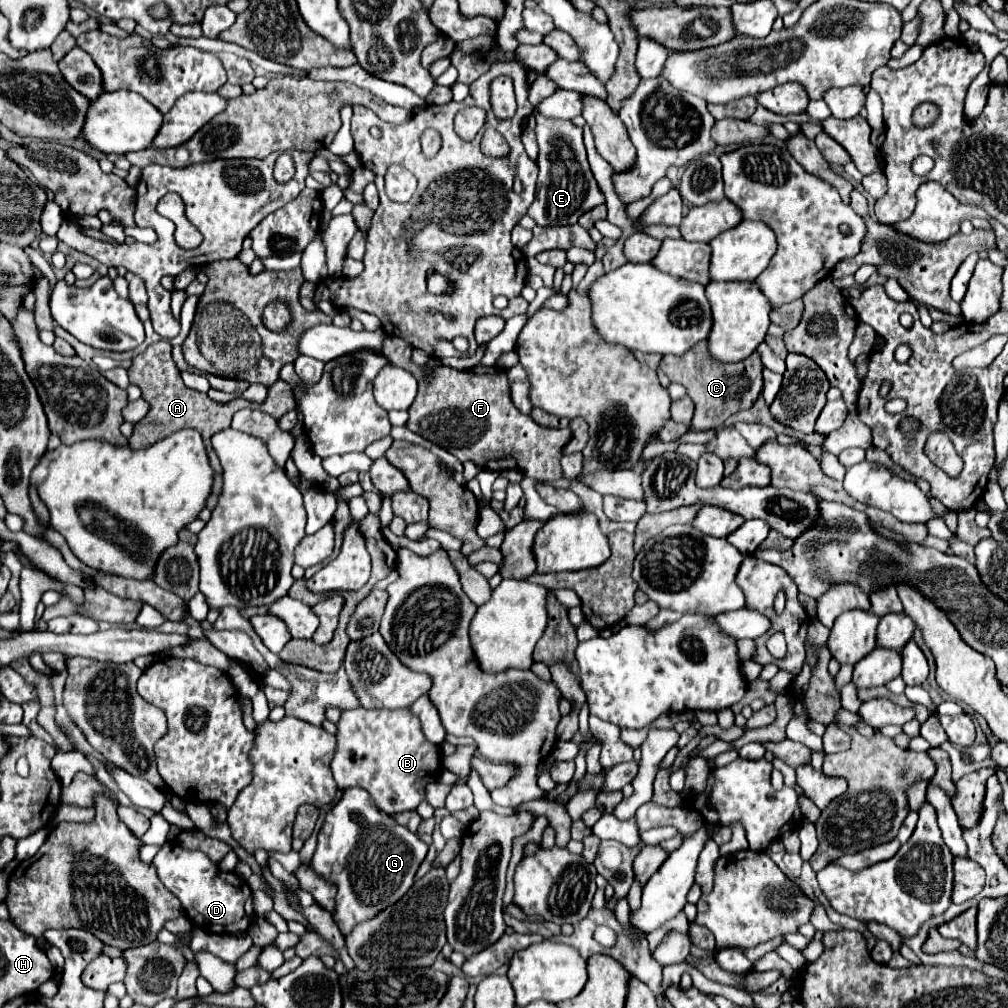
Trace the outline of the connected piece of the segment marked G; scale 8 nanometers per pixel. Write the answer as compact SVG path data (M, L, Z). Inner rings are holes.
M351 787L343 791L341 801L325 817L315 855L311 859L311 869L319 877L335 883L337 897L331 915L339 931L349 935L355 925L363 923L363 919L373 919L379 911L397 903L409 891L425 855L427 845L417 833L395 823L391 815L383 815L367 791ZM333 865L343 865L343 869L335 873Z

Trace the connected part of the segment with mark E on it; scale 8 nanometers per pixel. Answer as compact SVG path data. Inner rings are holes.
M535 113L535 117L537 117L535 131L539 143L539 159L537 159L539 179L535 189L535 203L529 207L527 215L531 215L541 227L573 225L585 211L603 203L603 193L599 191L587 163L583 131L581 127L575 127L571 121L547 119L539 113Z

